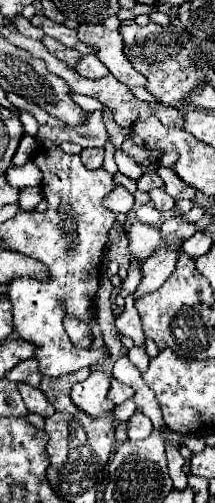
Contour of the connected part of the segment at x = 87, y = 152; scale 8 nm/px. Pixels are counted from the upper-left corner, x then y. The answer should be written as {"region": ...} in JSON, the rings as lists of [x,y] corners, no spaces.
{"region":[[[82,149],[80,159],[88,169],[100,169],[104,161],[104,149]]]}

